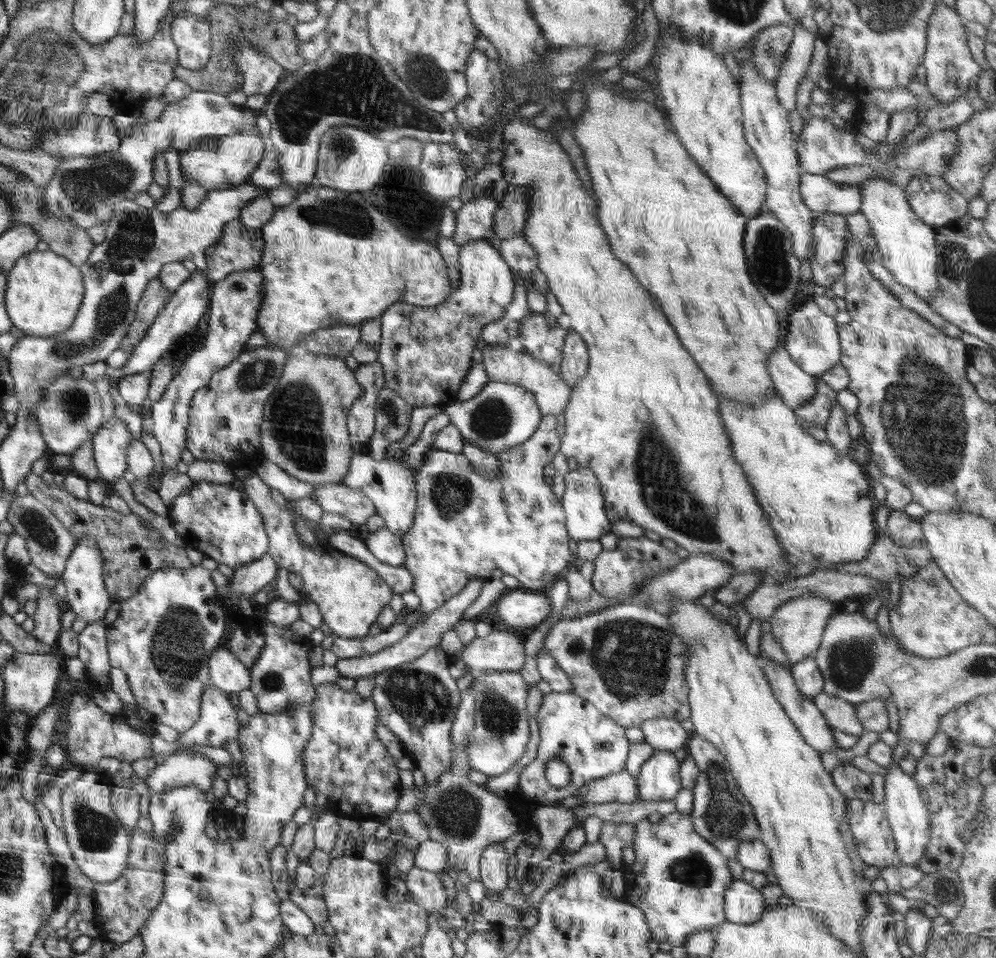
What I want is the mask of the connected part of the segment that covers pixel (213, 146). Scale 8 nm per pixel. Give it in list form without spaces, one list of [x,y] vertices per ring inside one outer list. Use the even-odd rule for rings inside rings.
[[[257,125],[244,127],[239,133],[235,132],[228,136],[222,136],[222,138],[212,137],[206,144],[202,144],[202,148],[188,151],[182,150],[180,152],[180,168],[184,179],[202,185],[207,191],[229,189],[230,187],[248,182],[252,172],[258,168],[258,165],[267,156],[267,153],[264,151],[267,146],[260,137],[261,133]]]

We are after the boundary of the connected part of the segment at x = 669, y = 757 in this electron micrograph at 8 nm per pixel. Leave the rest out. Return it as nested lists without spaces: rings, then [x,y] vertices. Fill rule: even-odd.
[[[655,749],[635,776],[640,800],[673,800],[682,789],[679,764],[674,751]]]

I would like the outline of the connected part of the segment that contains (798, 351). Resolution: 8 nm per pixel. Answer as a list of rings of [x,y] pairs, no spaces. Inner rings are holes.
[[[815,299],[798,305],[788,316],[788,333],[784,338],[784,348],[790,358],[809,375],[820,376],[839,363],[841,344],[839,325],[816,304]]]

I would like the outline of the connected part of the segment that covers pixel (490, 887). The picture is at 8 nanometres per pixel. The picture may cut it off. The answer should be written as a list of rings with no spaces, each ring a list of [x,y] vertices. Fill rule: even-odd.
[[[494,843],[487,846],[481,854],[479,871],[481,882],[492,896],[502,892],[507,887],[508,874],[508,855],[502,843]]]

